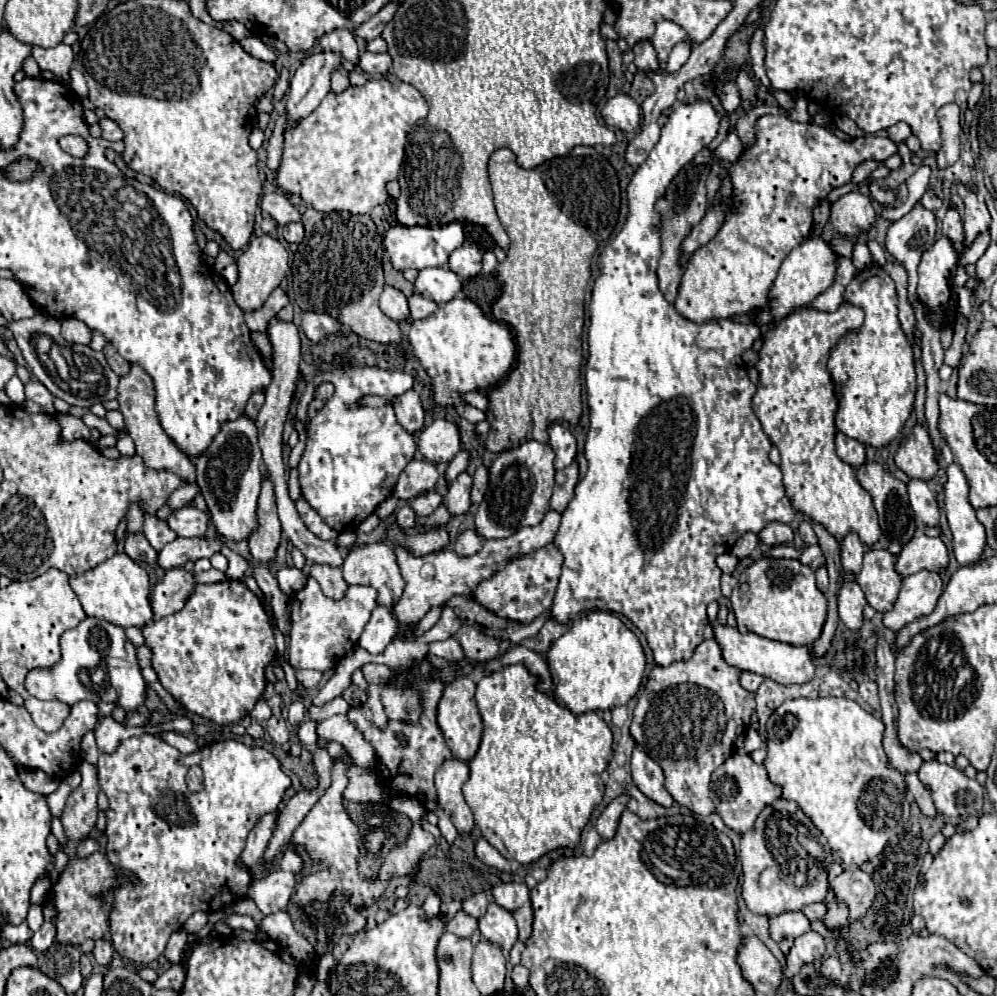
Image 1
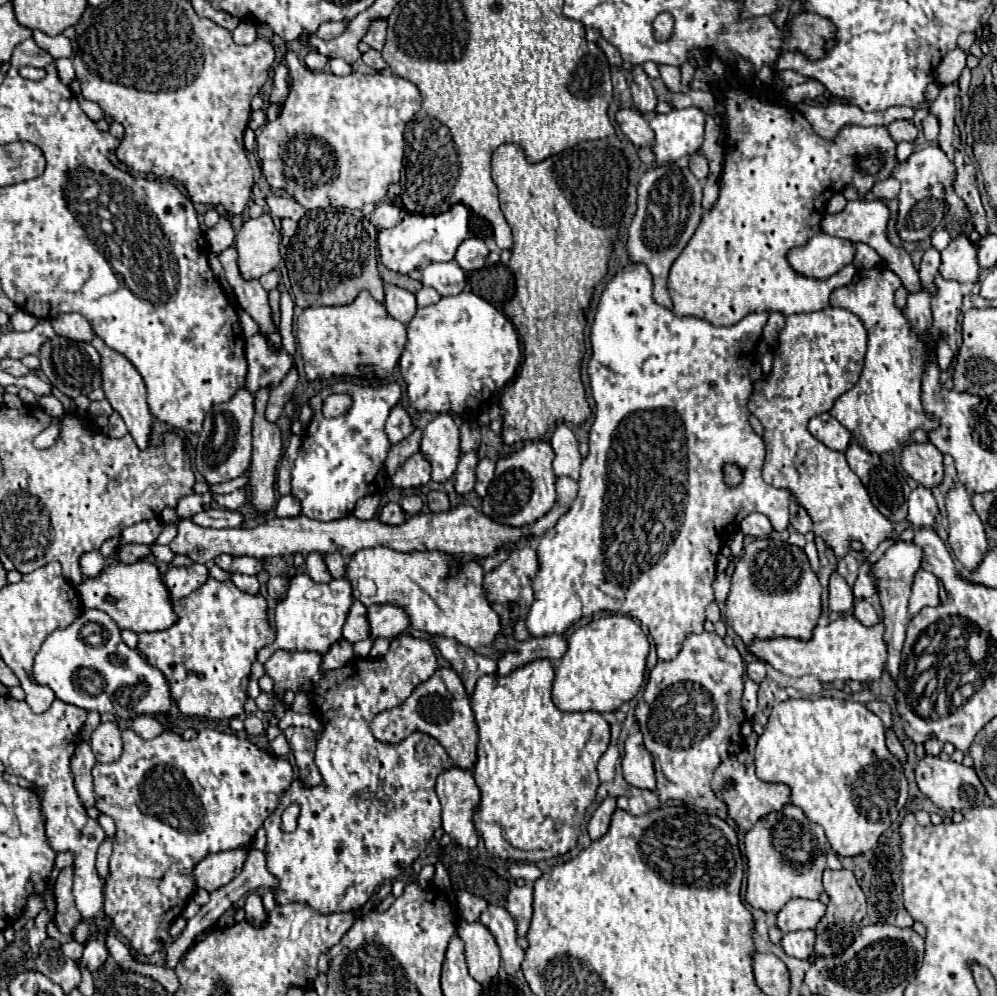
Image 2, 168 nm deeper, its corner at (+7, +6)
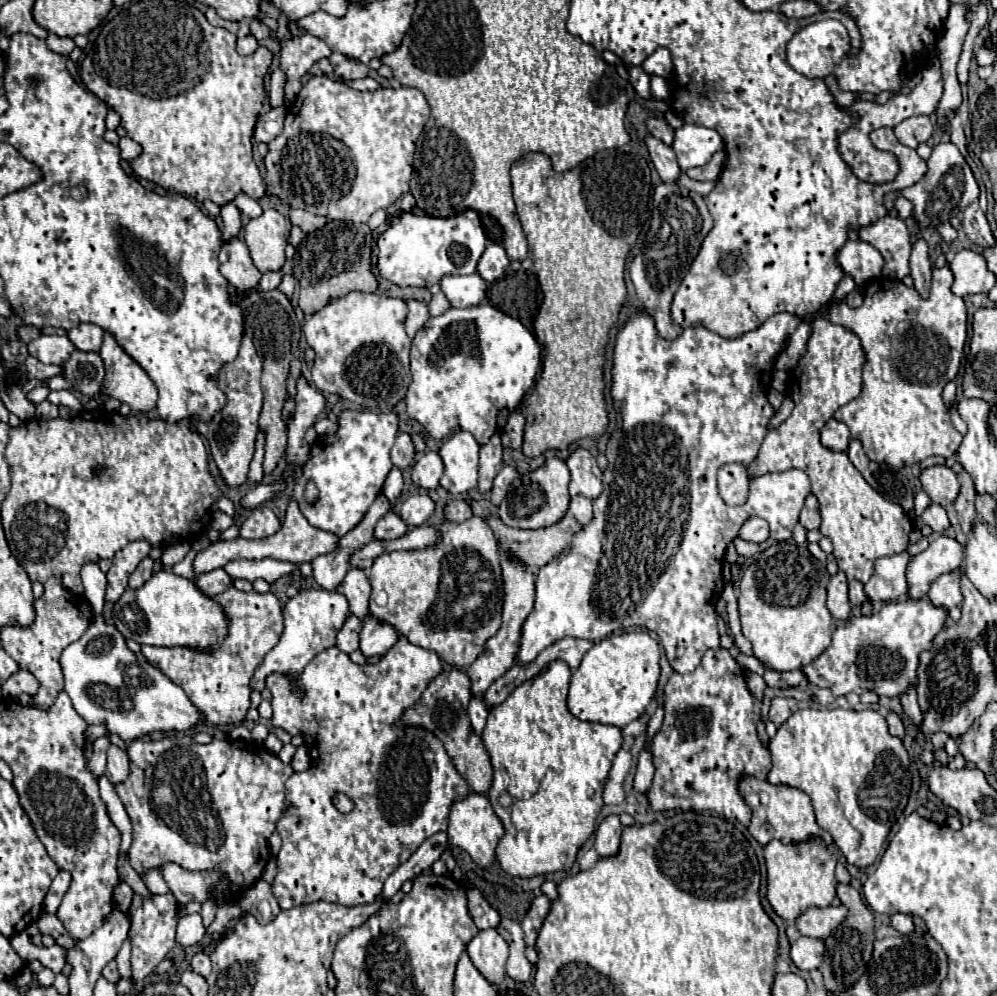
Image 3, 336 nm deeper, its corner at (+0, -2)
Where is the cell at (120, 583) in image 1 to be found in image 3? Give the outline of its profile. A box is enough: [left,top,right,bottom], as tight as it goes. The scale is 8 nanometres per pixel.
[112,571,230,653]

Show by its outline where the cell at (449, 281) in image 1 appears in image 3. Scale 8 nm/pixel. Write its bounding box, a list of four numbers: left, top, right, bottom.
[440,275,486,309]

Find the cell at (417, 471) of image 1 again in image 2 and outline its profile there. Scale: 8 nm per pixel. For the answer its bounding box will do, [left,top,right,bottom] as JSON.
[391,453,431,489]

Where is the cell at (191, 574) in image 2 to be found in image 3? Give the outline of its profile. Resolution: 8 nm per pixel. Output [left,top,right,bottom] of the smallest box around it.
[196,569,232,595]

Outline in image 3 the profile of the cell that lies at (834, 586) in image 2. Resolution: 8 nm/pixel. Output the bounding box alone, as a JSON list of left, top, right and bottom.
[828,571,850,621]

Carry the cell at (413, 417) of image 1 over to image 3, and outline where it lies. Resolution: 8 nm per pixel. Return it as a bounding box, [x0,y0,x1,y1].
[390,433,416,469]

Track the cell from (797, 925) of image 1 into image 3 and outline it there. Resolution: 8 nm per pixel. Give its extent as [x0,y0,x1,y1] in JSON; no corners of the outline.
[796,907,846,939]

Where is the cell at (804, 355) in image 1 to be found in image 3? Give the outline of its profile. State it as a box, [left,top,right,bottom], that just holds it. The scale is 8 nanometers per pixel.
[718,317,914,583]

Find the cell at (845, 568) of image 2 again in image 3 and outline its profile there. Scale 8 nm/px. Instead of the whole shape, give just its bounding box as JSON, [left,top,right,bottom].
[850,581,866,607]

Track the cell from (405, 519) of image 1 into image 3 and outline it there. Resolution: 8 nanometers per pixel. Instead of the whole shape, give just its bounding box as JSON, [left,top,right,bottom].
[374,513,408,539]

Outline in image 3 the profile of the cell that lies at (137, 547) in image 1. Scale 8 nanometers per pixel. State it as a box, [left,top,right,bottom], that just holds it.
[130,557,154,589]

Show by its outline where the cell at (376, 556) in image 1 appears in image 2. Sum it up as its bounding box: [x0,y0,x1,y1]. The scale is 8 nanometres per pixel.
[347,547,513,659]

